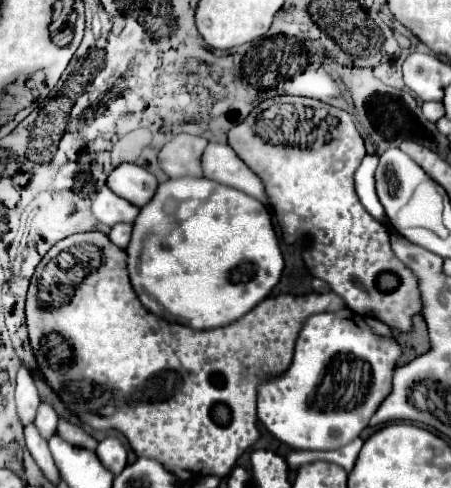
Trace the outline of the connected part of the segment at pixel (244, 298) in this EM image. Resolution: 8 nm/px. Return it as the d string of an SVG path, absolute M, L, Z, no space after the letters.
M179 177L161 183L153 199L141 207L125 251L129 281L143 307L157 317L199 331L241 319L273 291L283 275L283 255L269 209L251 195L205 177Z

